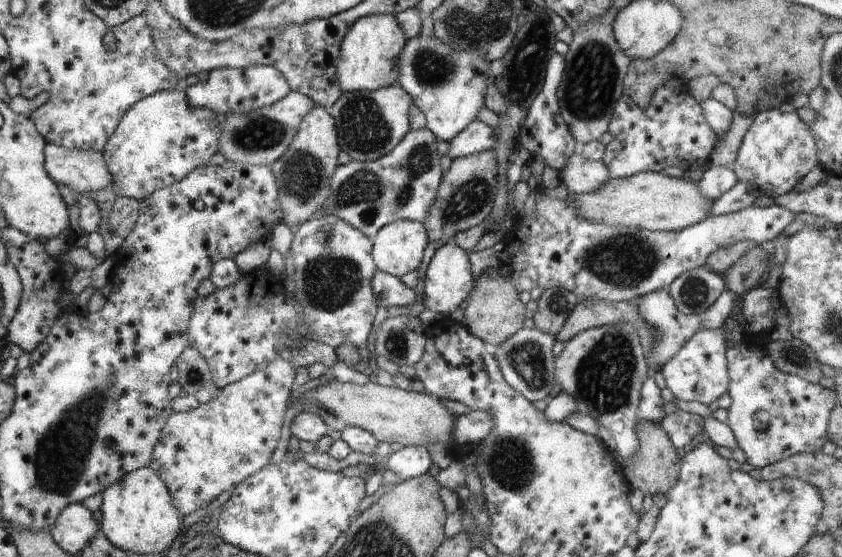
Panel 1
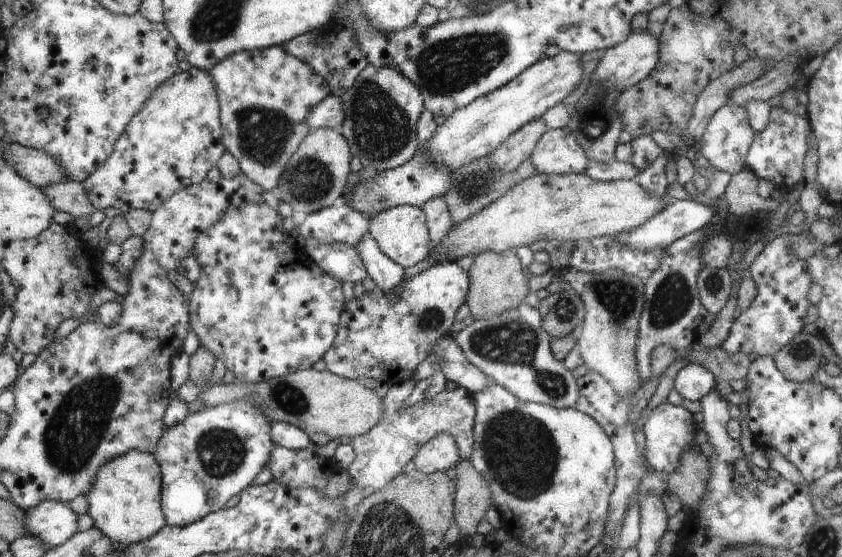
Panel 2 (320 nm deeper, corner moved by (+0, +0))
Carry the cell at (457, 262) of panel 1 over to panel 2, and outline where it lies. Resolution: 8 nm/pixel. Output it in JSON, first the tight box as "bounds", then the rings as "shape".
{"bounds":[323,262,469,385],"shape":[[[456,262],[436,263],[407,281],[402,280],[393,295],[373,289],[365,291],[360,297],[354,296],[345,303],[334,342],[323,356],[327,370],[345,379],[374,378],[387,385],[411,379],[418,364],[432,354],[440,339],[449,334],[458,308],[465,303],[469,284],[469,274]]]}

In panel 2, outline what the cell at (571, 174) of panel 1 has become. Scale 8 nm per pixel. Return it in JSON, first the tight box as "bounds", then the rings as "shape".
{"bounds":[530,129,589,175],"shape":[[[568,129],[546,131],[534,147],[530,160],[538,172],[547,175],[584,173],[589,163],[584,149]]]}

